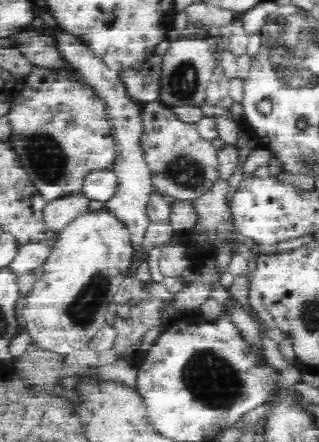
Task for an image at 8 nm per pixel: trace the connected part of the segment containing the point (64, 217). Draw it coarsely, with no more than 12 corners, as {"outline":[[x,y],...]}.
{"outline":[[81,192],[46,202],[43,220],[59,233],[89,212]]}

